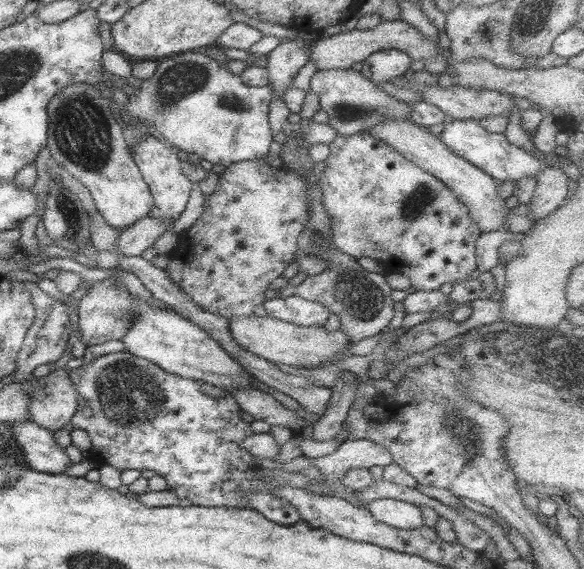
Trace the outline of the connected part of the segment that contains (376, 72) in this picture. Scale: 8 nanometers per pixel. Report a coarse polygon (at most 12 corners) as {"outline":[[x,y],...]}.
{"outline":[[372,53],[360,73],[378,85],[410,73],[408,54]]}

